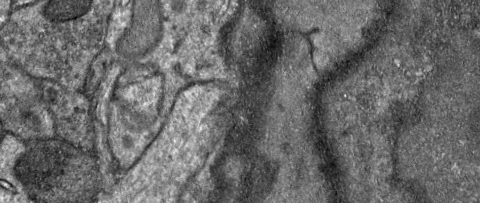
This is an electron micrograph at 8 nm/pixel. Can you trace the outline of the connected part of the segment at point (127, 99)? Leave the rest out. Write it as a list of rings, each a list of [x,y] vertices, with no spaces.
[[[153,74],[124,87],[116,87],[114,97],[144,124],[154,121],[163,90],[163,76]]]

